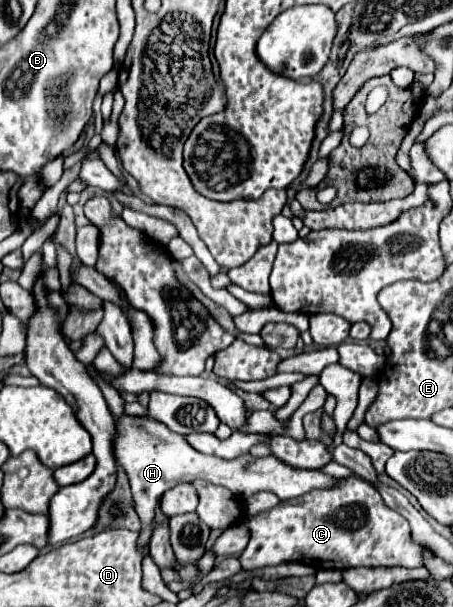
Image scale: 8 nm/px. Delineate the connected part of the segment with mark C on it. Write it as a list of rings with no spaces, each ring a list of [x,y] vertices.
[[[361,477],[341,479],[333,489],[311,491],[307,495],[281,501],[277,507],[249,515],[243,521],[251,533],[249,545],[239,557],[241,569],[257,569],[287,561],[307,563],[315,569],[349,569],[349,567],[421,567],[421,547],[411,541],[411,529],[405,517],[389,509],[379,491]]]

